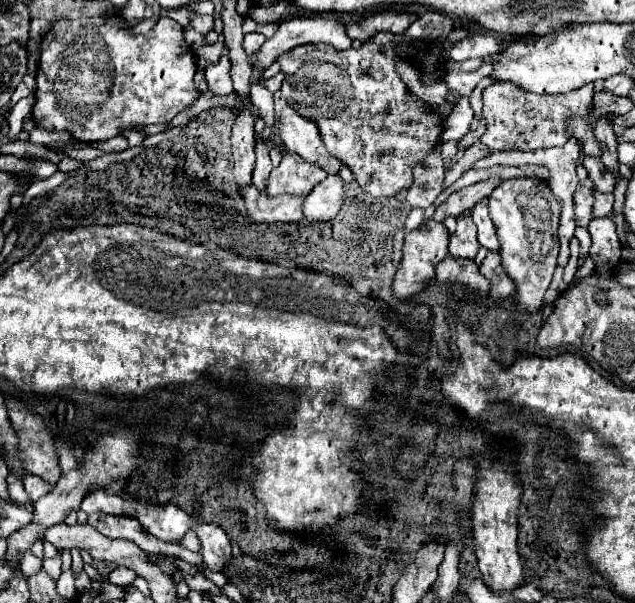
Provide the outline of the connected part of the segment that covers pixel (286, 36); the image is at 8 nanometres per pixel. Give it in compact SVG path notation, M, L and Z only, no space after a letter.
M290 19L280 23L276 35L268 39L252 57L254 67L270 67L278 55L306 43L328 43L336 49L350 49L352 39L346 27L334 19Z

